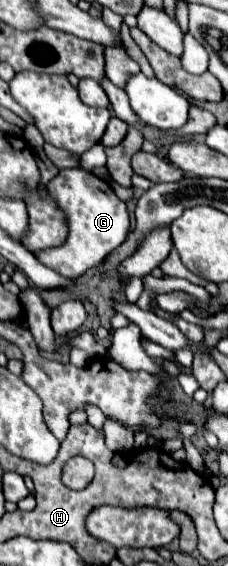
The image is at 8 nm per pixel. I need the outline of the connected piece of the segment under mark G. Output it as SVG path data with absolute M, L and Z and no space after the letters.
M60 170L56 178L48 182L48 190L60 202L60 208L68 216L70 236L64 246L46 250L44 254L36 254L40 262L52 266L64 278L78 278L86 270L96 268L112 250L116 250L128 236L130 218L126 204L114 194L108 182L100 180L92 172L86 170Z

